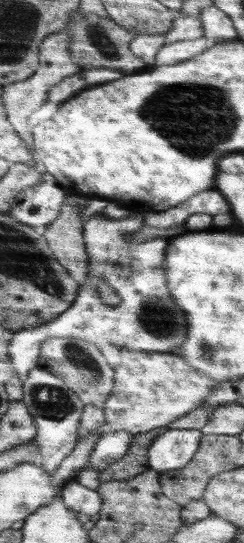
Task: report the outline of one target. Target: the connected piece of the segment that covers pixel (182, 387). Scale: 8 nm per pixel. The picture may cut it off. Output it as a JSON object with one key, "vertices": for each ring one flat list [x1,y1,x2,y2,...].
{"vertices":[[126,348,120,352,120,366,116,368,114,382,116,384,104,404,104,430,106,433,126,430,132,435,152,431,196,410,212,387,218,385,190,368,182,356,154,351,130,352]]}

